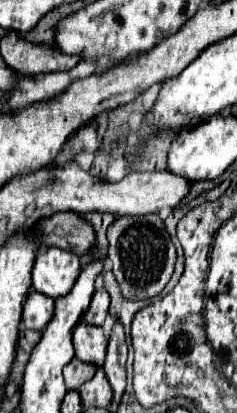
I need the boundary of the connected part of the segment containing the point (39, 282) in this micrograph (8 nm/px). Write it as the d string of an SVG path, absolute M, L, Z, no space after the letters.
M59 247L41 249L33 265L33 289L53 299L65 295L73 287L79 269L81 265L75 253Z

